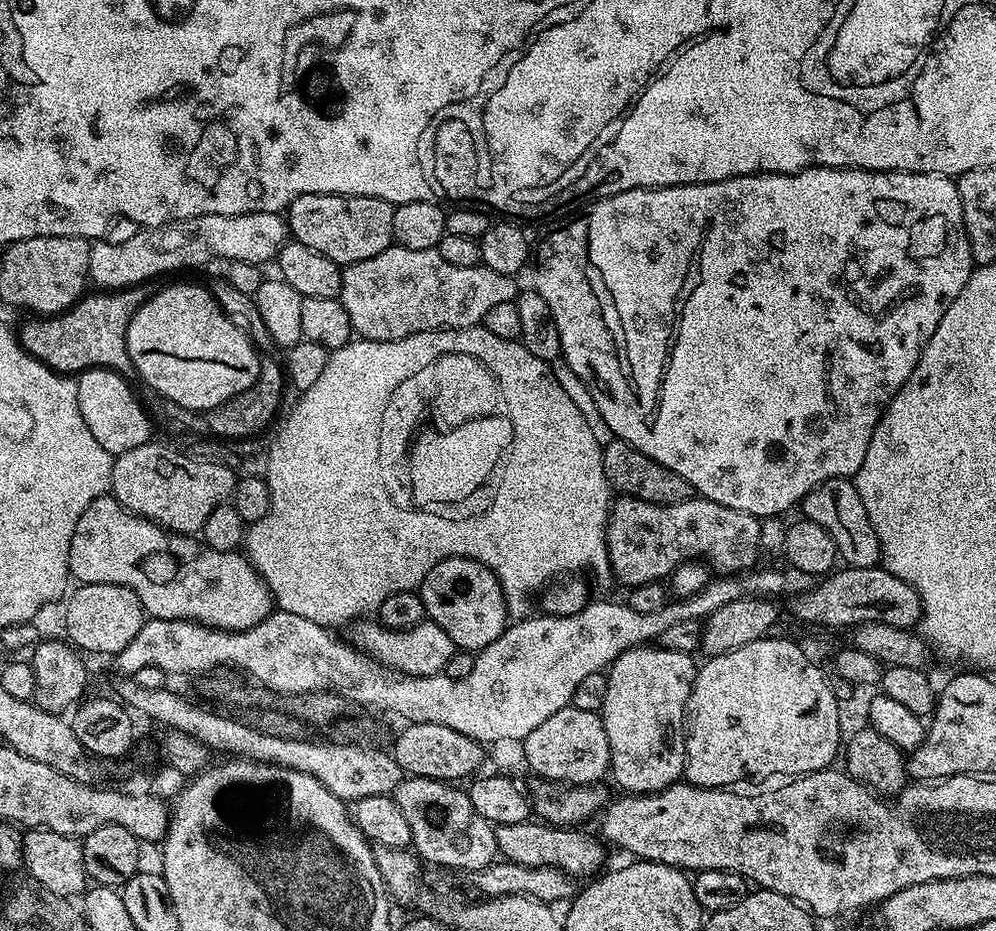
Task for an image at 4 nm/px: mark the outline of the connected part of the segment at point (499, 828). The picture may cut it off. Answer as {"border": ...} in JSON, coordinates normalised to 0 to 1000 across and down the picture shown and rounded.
{"border":[[[534,879],[528,883],[499,885],[497,890],[499,916],[509,927],[529,932],[559,932],[575,943],[597,942],[607,931],[605,930],[607,908],[597,897],[594,899],[582,894],[586,892],[571,892],[566,887],[555,887]]]}

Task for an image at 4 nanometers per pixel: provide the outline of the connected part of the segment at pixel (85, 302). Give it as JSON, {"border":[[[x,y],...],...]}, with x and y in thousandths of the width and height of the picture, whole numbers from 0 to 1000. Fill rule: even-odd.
{"border":[[[145,307],[96,311],[85,316],[72,330],[54,339],[28,342],[18,352],[21,372],[53,400],[79,402],[90,395],[108,395],[129,406],[134,403],[133,386],[129,379],[129,351],[151,314]]]}

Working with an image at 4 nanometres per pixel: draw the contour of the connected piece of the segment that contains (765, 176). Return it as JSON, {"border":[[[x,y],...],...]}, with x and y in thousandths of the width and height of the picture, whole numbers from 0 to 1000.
{"border":[[[818,179],[818,180],[807,180],[807,182],[806,182],[806,183],[805,183],[805,184],[803,184],[803,185],[761,185],[761,186],[759,186],[759,188],[758,188],[758,189],[738,189],[738,190],[737,190],[737,191],[733,191],[733,192],[732,192],[732,193],[722,193],[722,194],[721,194],[721,195],[717,195],[717,197],[716,197],[716,198],[676,198],[676,199],[675,199],[675,201],[674,201],[674,202],[638,202],[638,203],[637,203],[637,204],[629,204],[629,205],[628,205],[628,206],[621,206],[621,207],[620,207],[620,208],[616,208],[616,209],[615,209],[615,211],[603,211],[603,212],[601,212],[601,213],[598,213],[598,214],[595,214],[595,215],[594,215],[594,216],[593,216],[593,217],[590,217],[590,218],[587,218],[587,219],[586,219],[586,220],[585,220],[585,222],[583,222],[583,223],[582,223],[582,224],[581,224],[581,226],[578,226],[578,227],[575,227],[575,228],[574,228],[574,229],[573,229],[573,231],[574,231],[574,230],[575,230],[575,232],[574,232],[574,236],[570,236],[570,237],[568,237],[568,238],[567,238],[567,241],[562,241],[562,242],[560,242],[560,243],[559,243],[559,245],[558,245],[558,246],[556,246],[556,247],[555,247],[555,249],[550,249],[550,250],[548,250],[548,251],[547,251],[547,253],[546,253],[546,255],[544,255],[544,256],[543,256],[543,258],[542,258],[542,263],[540,263],[540,264],[539,264],[539,266],[538,266],[538,263],[537,263],[537,266],[536,266],[536,284],[537,284],[537,279],[538,279],[538,293],[536,293],[536,294],[535,294],[535,296],[534,296],[534,305],[533,305],[533,308],[534,308],[534,309],[535,309],[535,310],[536,310],[536,313],[538,313],[538,314],[539,314],[539,315],[540,315],[540,316],[544,316],[544,321],[546,321],[546,323],[547,323],[547,324],[548,324],[548,329],[552,329],[552,337],[553,337],[553,338],[554,338],[554,340],[555,340],[555,342],[556,342],[556,350],[560,350],[560,363],[561,363],[561,364],[562,364],[562,381],[563,381],[563,383],[564,383],[564,386],[566,386],[566,387],[567,387],[567,388],[568,388],[568,390],[570,390],[570,392],[571,392],[571,393],[572,393],[572,397],[576,397],[576,402],[580,402],[580,406],[584,406],[584,410],[585,410],[585,411],[586,411],[586,414],[587,414],[587,415],[588,415],[588,416],[590,416],[590,418],[591,418],[591,419],[592,419],[592,423],[593,423],[593,424],[594,424],[594,426],[595,426],[595,427],[596,427],[596,432],[597,432],[597,433],[598,433],[598,435],[599,435],[599,436],[600,436],[600,441],[602,441],[602,444],[604,444],[604,449],[608,449],[608,458],[612,458],[612,462],[613,462],[613,463],[614,463],[614,466],[615,466],[615,469],[617,469],[617,472],[619,472],[619,473],[628,473],[628,474],[629,474],[629,475],[630,475],[630,476],[631,476],[631,477],[632,477],[632,478],[633,478],[633,479],[637,479],[637,480],[638,480],[638,481],[640,481],[640,482],[641,482],[641,483],[642,483],[642,485],[644,485],[644,487],[645,487],[645,488],[649,488],[649,492],[657,492],[657,496],[661,496],[661,497],[662,497],[662,498],[664,498],[664,499],[665,499],[665,501],[669,501],[669,505],[677,505],[677,509],[681,509],[681,513],[689,513],[689,518],[693,518],[693,522],[694,522],[694,523],[695,523],[695,527],[696,527],[696,530],[698,530],[698,532],[699,532],[699,533],[700,533],[700,534],[703,534],[703,535],[706,535],[706,536],[709,536],[709,537],[716,537],[716,538],[717,538],[717,539],[721,539],[721,540],[722,540],[722,541],[724,541],[724,542],[725,542],[725,544],[733,544],[733,548],[749,548],[749,552],[757,552],[757,553],[758,553],[758,554],[761,554],[761,555],[764,555],[764,556],[770,556],[770,555],[772,555],[772,554],[783,554],[783,553],[784,553],[784,552],[791,552],[791,551],[787,551],[787,550],[791,550],[791,549],[793,549],[793,548],[794,548],[794,546],[795,546],[795,545],[797,545],[797,544],[798,544],[798,541],[799,541],[799,545],[800,545],[800,542],[802,542],[802,541],[803,541],[803,540],[804,540],[804,539],[806,539],[806,537],[807,537],[807,536],[808,536],[808,535],[809,535],[809,534],[811,534],[811,532],[812,532],[812,531],[813,531],[813,526],[817,526],[817,525],[818,525],[818,524],[820,524],[820,523],[821,523],[821,521],[823,521],[823,520],[824,520],[824,519],[825,519],[825,518],[829,518],[829,517],[830,517],[830,516],[836,516],[836,515],[837,515],[837,513],[841,513],[841,512],[842,512],[842,511],[846,511],[846,512],[848,512],[848,513],[855,513],[855,512],[858,512],[858,509],[859,509],[859,507],[860,507],[860,505],[861,505],[861,504],[862,504],[862,503],[863,503],[863,502],[864,502],[864,501],[865,501],[865,492],[869,492],[869,483],[870,483],[870,481],[872,481],[872,479],[873,479],[873,470],[874,470],[874,469],[876,469],[876,467],[877,467],[877,466],[878,466],[878,462],[879,462],[879,461],[880,461],[880,454],[881,454],[881,453],[882,453],[882,452],[884,452],[884,450],[885,450],[885,449],[886,449],[886,445],[887,445],[887,444],[888,444],[888,443],[889,443],[889,440],[891,440],[891,439],[892,439],[892,433],[894,433],[894,432],[895,432],[895,430],[896,430],[896,429],[897,429],[897,427],[898,427],[898,423],[902,423],[902,419],[906,419],[906,415],[907,415],[907,414],[908,414],[908,411],[909,411],[909,410],[910,410],[910,406],[914,406],[914,402],[915,402],[915,401],[916,401],[916,398],[917,398],[917,397],[918,397],[918,393],[922,393],[922,385],[923,385],[923,383],[924,383],[924,381],[925,381],[925,380],[926,380],[926,376],[927,376],[927,375],[928,375],[928,373],[929,373],[929,372],[930,372],[930,367],[934,367],[934,363],[935,363],[935,362],[936,362],[936,360],[937,360],[937,359],[938,359],[938,354],[942,354],[942,346],[946,346],[946,337],[950,337],[950,333],[951,333],[951,332],[952,332],[952,330],[953,330],[953,329],[954,329],[954,324],[958,324],[958,320],[962,320],[962,316],[966,316],[966,307],[970,307],[970,303],[971,303],[971,302],[972,302],[972,300],[973,300],[973,299],[974,299],[974,294],[975,294],[975,293],[976,293],[976,292],[977,292],[977,291],[978,291],[978,280],[977,280],[977,277],[976,277],[976,270],[975,270],[975,269],[974,269],[974,260],[973,260],[973,259],[972,259],[972,252],[971,252],[971,251],[970,251],[970,247],[969,247],[969,246],[968,246],[968,235],[967,235],[967,234],[966,234],[966,217],[965,217],[965,216],[964,216],[964,214],[963,214],[963,213],[962,213],[962,204],[961,204],[961,203],[960,203],[960,195],[959,195],[959,192],[957,192],[957,190],[955,190],[955,189],[943,189],[943,188],[942,188],[942,187],[934,187],[934,186],[933,186],[933,185],[870,185],[870,183],[868,183],[868,180],[821,180],[821,179]]]}

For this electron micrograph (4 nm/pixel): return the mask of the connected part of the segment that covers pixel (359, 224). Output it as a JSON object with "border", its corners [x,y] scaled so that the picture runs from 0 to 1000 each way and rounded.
{"border":[[[320,206],[303,208],[287,226],[289,248],[296,261],[311,264],[336,284],[348,286],[376,277],[384,269],[395,265],[396,222],[374,211],[335,211]]]}

